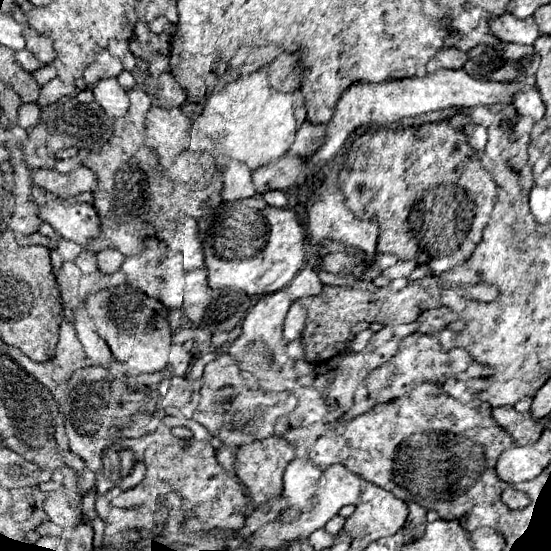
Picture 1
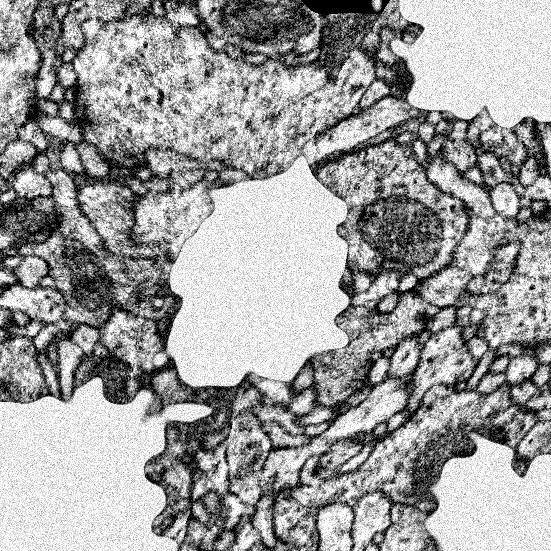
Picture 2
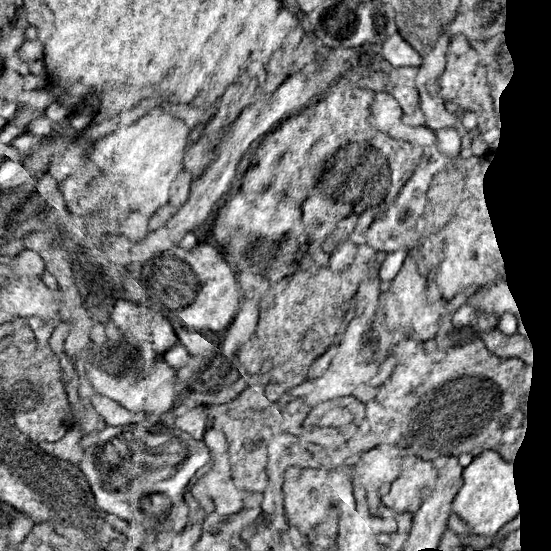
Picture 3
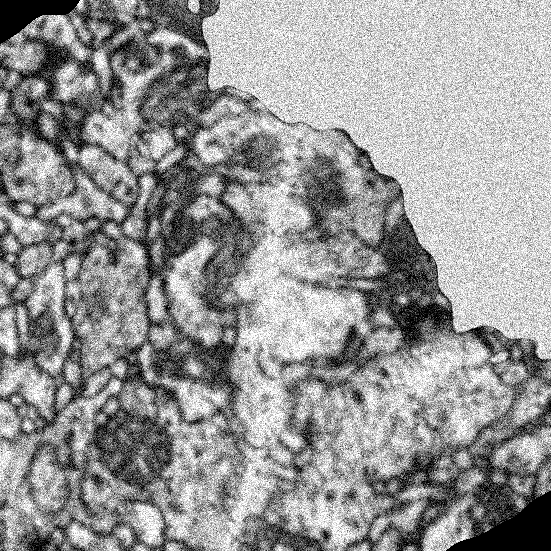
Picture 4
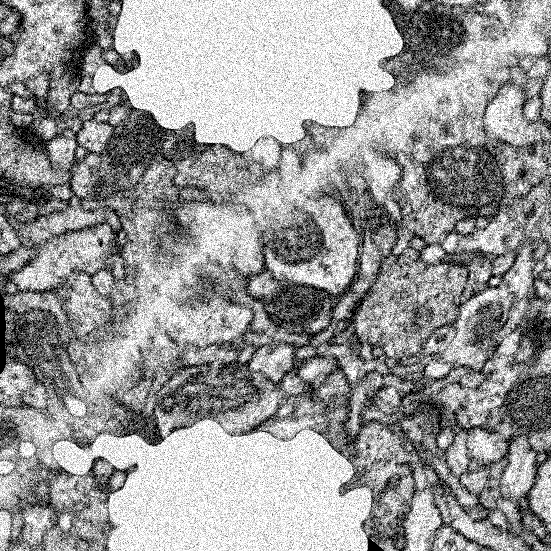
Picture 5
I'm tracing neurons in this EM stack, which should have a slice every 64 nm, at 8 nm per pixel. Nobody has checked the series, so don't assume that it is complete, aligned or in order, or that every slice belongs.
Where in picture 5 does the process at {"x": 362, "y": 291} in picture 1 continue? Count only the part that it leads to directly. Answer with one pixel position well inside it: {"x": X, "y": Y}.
{"x": 404, "y": 308}

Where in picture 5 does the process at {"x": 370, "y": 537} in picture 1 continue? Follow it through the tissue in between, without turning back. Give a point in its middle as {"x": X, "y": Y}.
{"x": 475, "y": 483}

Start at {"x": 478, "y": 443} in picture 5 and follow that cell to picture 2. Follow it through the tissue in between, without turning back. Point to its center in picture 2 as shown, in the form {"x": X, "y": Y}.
{"x": 371, "y": 514}

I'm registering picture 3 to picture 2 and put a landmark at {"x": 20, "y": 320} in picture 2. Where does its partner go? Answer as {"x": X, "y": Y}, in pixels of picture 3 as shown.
{"x": 33, "y": 324}

